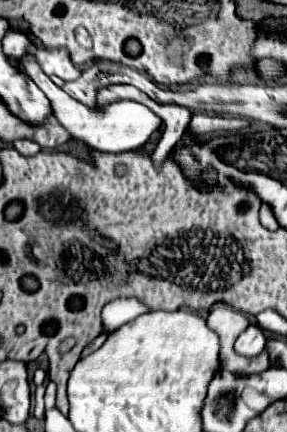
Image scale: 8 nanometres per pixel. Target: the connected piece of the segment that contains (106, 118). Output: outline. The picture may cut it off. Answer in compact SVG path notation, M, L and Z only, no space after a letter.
M26 53L22 57L20 69L44 91L44 95L52 103L52 111L54 111L56 119L70 131L70 135L98 151L110 151L110 153L136 151L136 149L144 147L148 143L150 135L154 131L158 131L162 125L162 119L152 109L148 109L146 105L142 105L138 101L122 99L122 101L114 101L106 107L88 107L88 105L82 105L82 103L70 99L68 93L64 93L56 83L52 83L52 79L46 73L42 73L42 67L38 65L38 61L32 53Z

